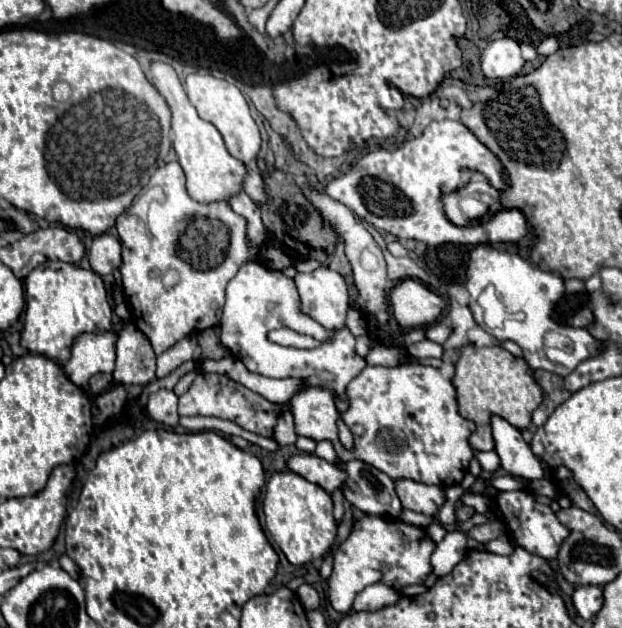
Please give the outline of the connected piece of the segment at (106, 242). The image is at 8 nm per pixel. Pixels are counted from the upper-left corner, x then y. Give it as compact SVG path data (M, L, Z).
M101 234L93 238L93 244L87 252L91 268L99 276L107 276L121 266L121 242L113 234Z

